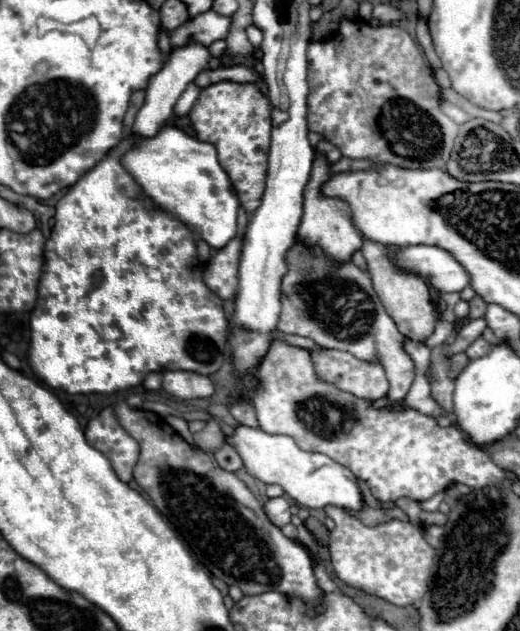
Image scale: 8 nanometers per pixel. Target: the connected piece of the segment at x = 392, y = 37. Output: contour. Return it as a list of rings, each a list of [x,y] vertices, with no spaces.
[[[343,21],[343,29],[327,41],[311,41],[307,47],[307,61],[309,61],[309,69],[307,69],[307,83],[309,83],[309,97],[307,97],[307,123],[309,123],[309,131],[311,133],[319,133],[323,139],[331,141],[343,157],[347,159],[369,159],[373,161],[373,167],[385,167],[385,165],[397,165],[401,169],[445,169],[453,151],[453,143],[459,135],[459,125],[449,119],[447,115],[441,113],[439,109],[439,85],[433,79],[433,71],[431,67],[425,63],[423,53],[419,49],[419,45],[411,39],[411,35],[401,29],[401,27],[393,27],[393,25],[379,25],[377,29],[373,29],[369,23],[363,21]]]

